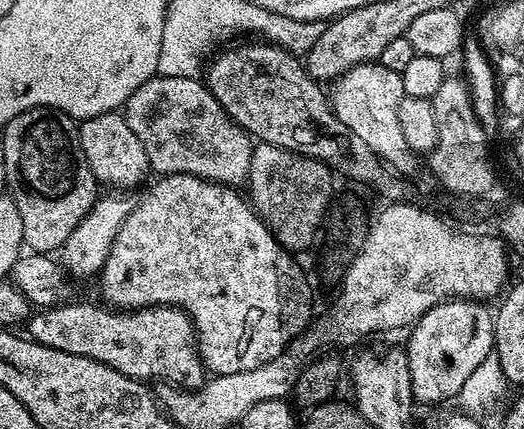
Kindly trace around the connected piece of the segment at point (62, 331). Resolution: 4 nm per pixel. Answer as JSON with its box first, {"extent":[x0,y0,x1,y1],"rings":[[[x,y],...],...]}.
{"extent":[32,303,207,389],"rings":[[[69,303],[66,307],[54,306],[42,310],[41,315],[34,314],[32,338],[67,353],[91,357],[100,363],[106,363],[130,379],[166,379],[166,384],[181,389],[199,388],[207,379],[207,372],[201,356],[197,354],[193,323],[185,312],[177,307],[139,307],[136,309],[110,309],[108,306],[96,307],[93,303]]]}

